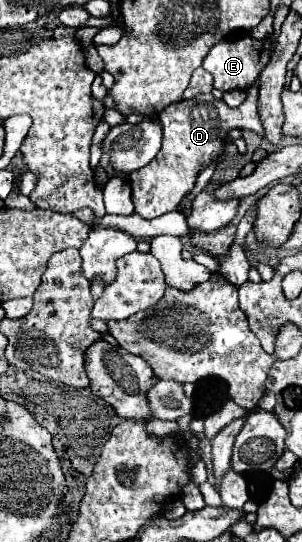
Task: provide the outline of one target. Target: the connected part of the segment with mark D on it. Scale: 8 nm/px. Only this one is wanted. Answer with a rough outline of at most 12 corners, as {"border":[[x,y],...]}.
{"border":[[260,81],[239,108],[211,94],[159,114],[163,146],[129,176],[141,218],[173,212],[231,128],[261,134]]}

